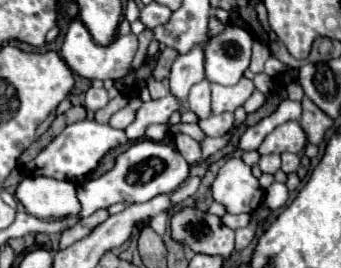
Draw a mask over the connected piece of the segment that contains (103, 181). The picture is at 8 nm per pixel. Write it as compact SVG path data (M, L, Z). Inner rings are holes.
M150 139L136 141L128 151L116 157L114 169L78 187L78 197L82 203L80 217L88 217L98 209L108 209L114 203L144 203L160 193L172 193L188 179L188 175L190 165L174 147Z

